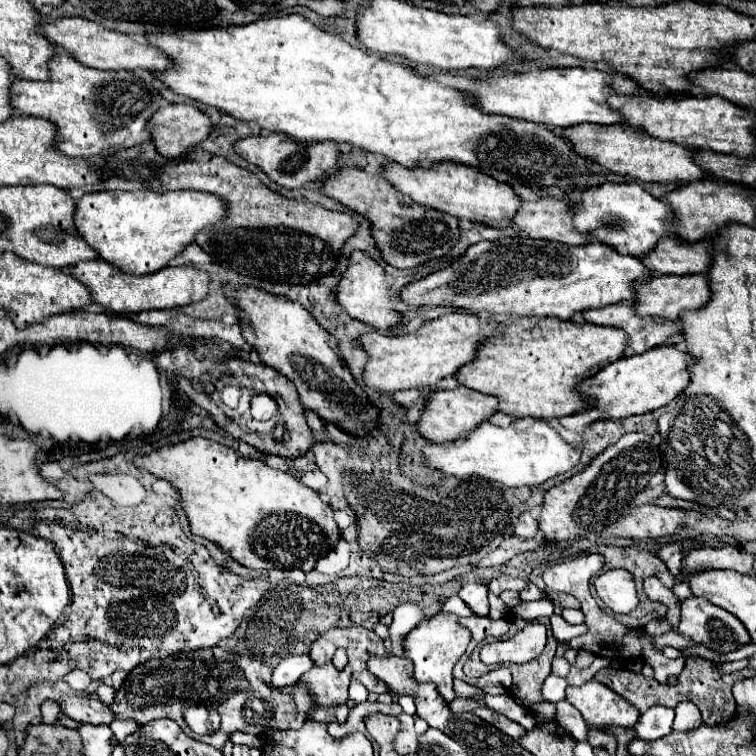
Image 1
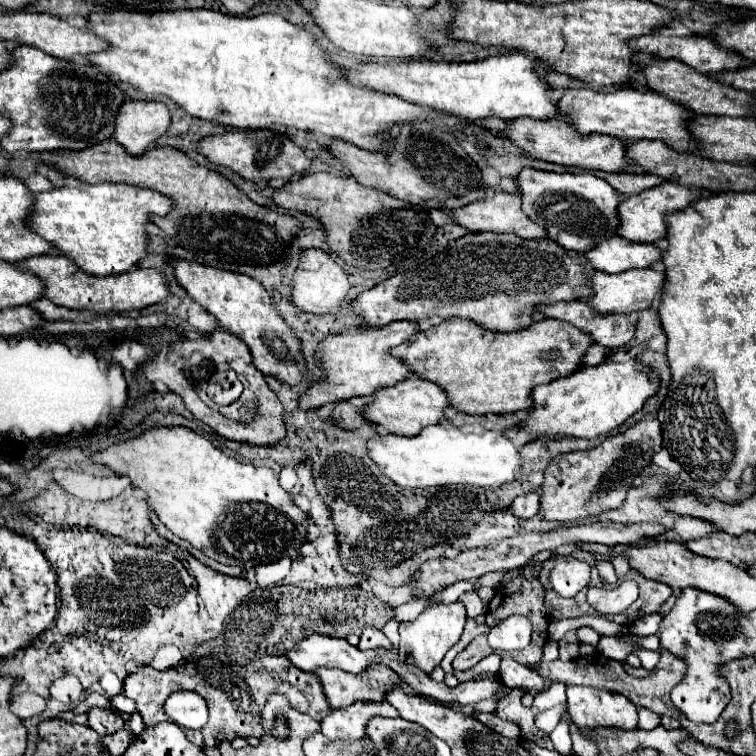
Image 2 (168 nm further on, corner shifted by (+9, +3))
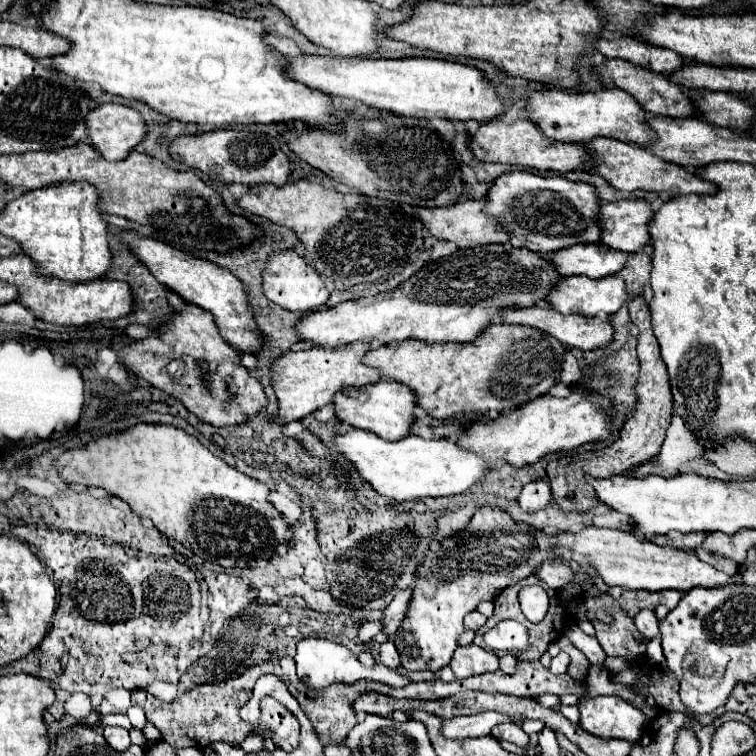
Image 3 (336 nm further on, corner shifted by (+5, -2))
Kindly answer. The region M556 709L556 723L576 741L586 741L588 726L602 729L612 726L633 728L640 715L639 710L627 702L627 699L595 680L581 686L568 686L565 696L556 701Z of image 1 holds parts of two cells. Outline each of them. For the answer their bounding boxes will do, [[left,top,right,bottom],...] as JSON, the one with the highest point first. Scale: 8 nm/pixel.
[[563,680,640,729],[556,698,588,741]]

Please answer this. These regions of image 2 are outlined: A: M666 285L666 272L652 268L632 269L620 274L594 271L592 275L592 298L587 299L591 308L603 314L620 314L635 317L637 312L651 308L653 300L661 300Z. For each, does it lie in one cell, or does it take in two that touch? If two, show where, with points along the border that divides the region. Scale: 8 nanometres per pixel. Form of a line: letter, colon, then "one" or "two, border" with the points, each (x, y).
A: one

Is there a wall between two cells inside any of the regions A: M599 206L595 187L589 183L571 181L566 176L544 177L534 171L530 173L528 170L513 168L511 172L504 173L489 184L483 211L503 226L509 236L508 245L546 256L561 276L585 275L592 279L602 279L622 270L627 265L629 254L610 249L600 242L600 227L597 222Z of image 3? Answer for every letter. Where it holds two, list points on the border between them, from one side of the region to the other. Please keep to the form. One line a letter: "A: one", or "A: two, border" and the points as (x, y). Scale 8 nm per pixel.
A: two, border (599, 242), (573, 244), (545, 255)

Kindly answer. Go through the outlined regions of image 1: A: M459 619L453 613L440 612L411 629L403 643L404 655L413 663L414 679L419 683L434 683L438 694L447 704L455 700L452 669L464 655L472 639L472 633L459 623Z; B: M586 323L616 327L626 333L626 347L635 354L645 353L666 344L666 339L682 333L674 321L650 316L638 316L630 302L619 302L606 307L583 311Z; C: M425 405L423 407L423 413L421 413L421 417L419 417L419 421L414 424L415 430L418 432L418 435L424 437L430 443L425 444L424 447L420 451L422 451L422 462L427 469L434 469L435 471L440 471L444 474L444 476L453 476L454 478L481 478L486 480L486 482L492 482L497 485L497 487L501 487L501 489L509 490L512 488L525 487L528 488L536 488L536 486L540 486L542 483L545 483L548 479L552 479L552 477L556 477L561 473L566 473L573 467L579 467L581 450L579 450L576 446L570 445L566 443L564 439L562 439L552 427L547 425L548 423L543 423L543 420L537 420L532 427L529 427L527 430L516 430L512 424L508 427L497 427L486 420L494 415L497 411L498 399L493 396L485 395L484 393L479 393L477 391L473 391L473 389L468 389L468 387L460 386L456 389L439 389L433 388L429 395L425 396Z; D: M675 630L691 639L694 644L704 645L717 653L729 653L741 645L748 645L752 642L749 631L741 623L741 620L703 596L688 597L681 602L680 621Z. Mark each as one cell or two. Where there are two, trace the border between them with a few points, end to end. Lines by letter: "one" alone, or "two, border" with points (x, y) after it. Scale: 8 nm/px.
A: one
B: one
C: two, border (485, 422), (479, 423), (452, 440), (438, 443), (430, 442)
D: one

